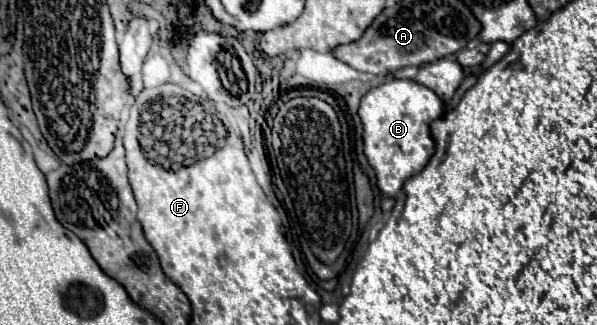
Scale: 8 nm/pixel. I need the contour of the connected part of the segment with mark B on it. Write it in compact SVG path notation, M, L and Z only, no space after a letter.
M393 79L371 89L359 105L363 123L363 153L375 171L377 187L385 197L395 197L405 179L417 175L433 155L429 123L443 115L443 101L425 85L411 79Z

